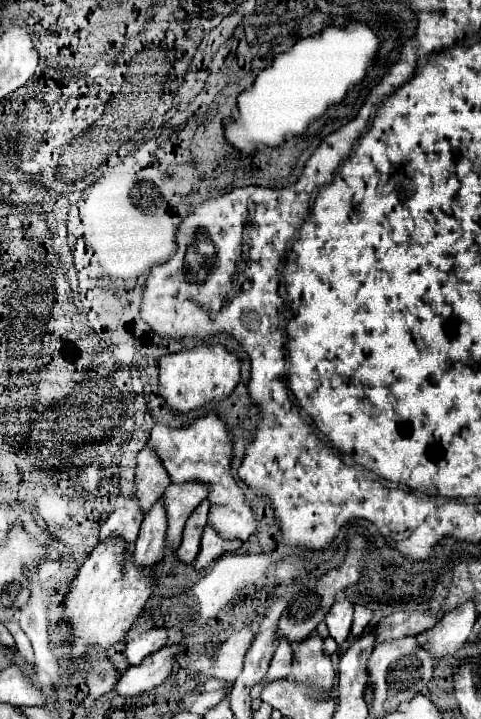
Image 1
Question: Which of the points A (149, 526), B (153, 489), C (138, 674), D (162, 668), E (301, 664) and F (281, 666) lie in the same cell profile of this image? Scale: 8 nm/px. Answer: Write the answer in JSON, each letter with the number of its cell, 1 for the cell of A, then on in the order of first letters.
{"A":1,"B":2,"C":3,"D":3,"E":4,"F":5}

